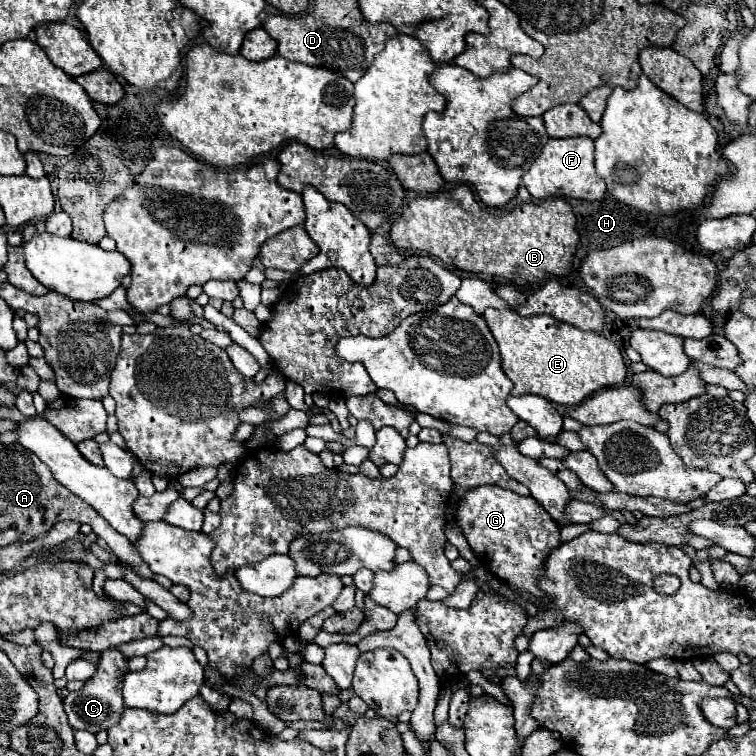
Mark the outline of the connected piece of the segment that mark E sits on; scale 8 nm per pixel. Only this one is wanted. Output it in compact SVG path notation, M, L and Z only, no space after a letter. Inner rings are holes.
M487 309L483 313L501 351L503 371L513 381L511 395L541 395L557 405L579 405L591 393L623 383L627 367L619 347L601 333L581 331L547 315L521 317L511 309Z

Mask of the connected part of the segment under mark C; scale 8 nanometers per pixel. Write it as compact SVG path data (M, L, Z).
M113 647L105 649L101 653L101 661L97 665L95 675L85 683L85 687L81 691L69 693L63 701L65 713L67 713L73 729L85 729L85 731L97 733L97 731L113 727L121 719L121 715L125 711L123 695L121 695L121 685L123 685L125 673L127 673L127 659L119 651L115 651Z

